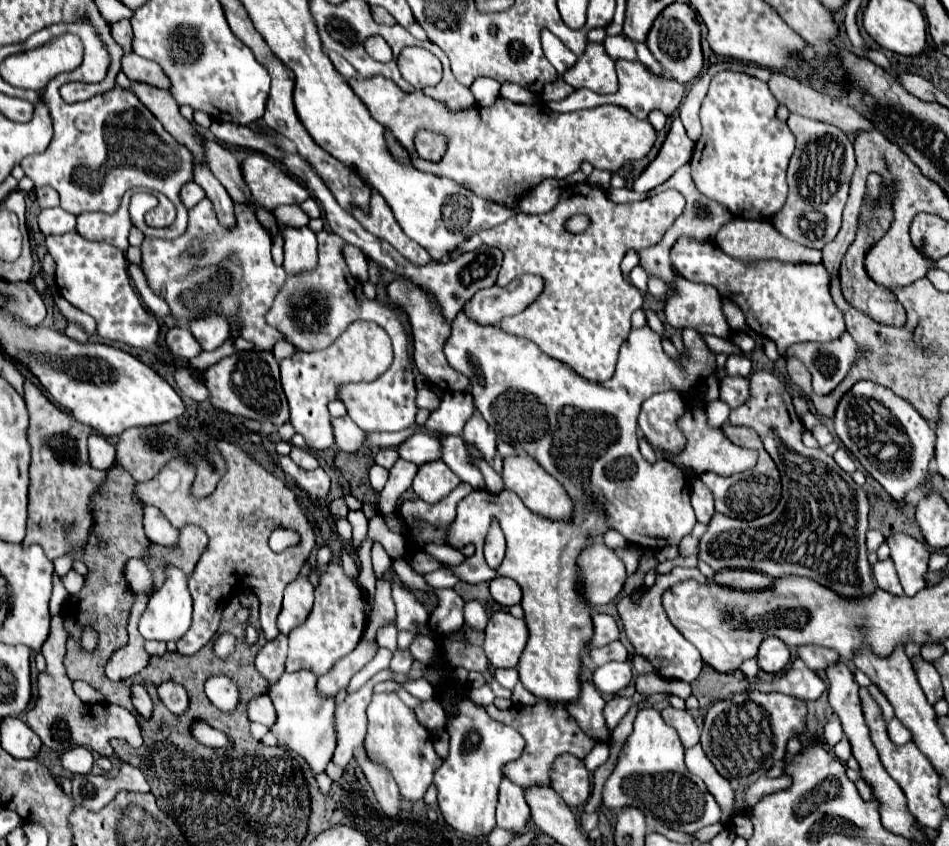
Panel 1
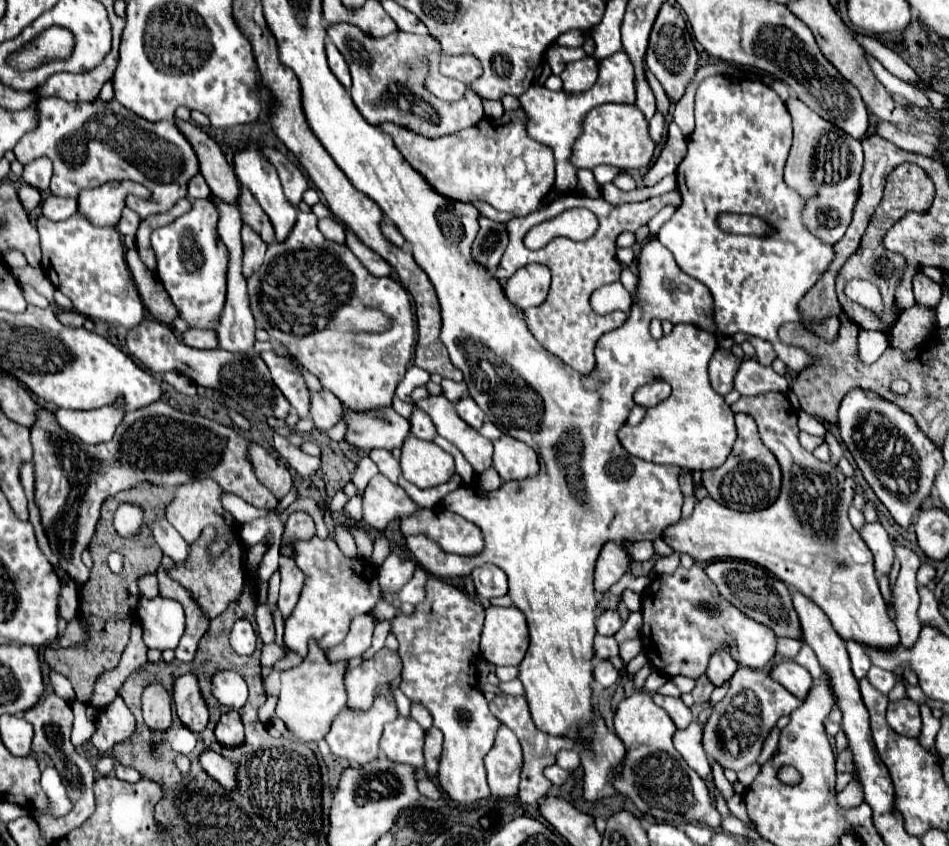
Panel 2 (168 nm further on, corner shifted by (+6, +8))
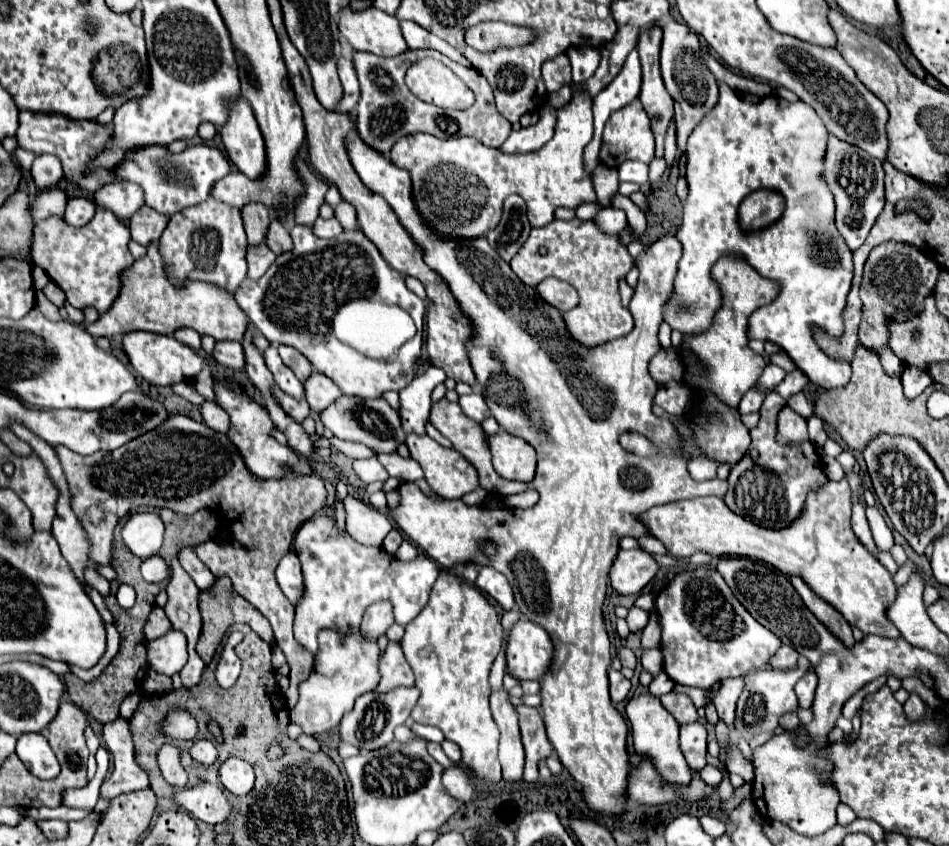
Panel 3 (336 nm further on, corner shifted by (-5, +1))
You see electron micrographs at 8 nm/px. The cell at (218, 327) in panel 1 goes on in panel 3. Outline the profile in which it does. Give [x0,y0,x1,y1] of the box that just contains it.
[158,198,246,294]

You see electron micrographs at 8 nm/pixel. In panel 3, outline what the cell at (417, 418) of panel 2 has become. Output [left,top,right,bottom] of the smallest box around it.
[400,366,446,436]

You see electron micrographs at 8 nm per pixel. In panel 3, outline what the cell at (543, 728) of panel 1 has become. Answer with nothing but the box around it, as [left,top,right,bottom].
[516,704,554,784]

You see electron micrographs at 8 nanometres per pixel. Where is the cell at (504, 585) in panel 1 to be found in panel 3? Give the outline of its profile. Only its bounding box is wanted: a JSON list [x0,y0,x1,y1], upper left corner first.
[476,566,514,610]

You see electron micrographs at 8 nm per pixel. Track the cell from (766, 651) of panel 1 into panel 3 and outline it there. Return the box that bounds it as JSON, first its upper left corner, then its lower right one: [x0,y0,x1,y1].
[656,568,782,688]

